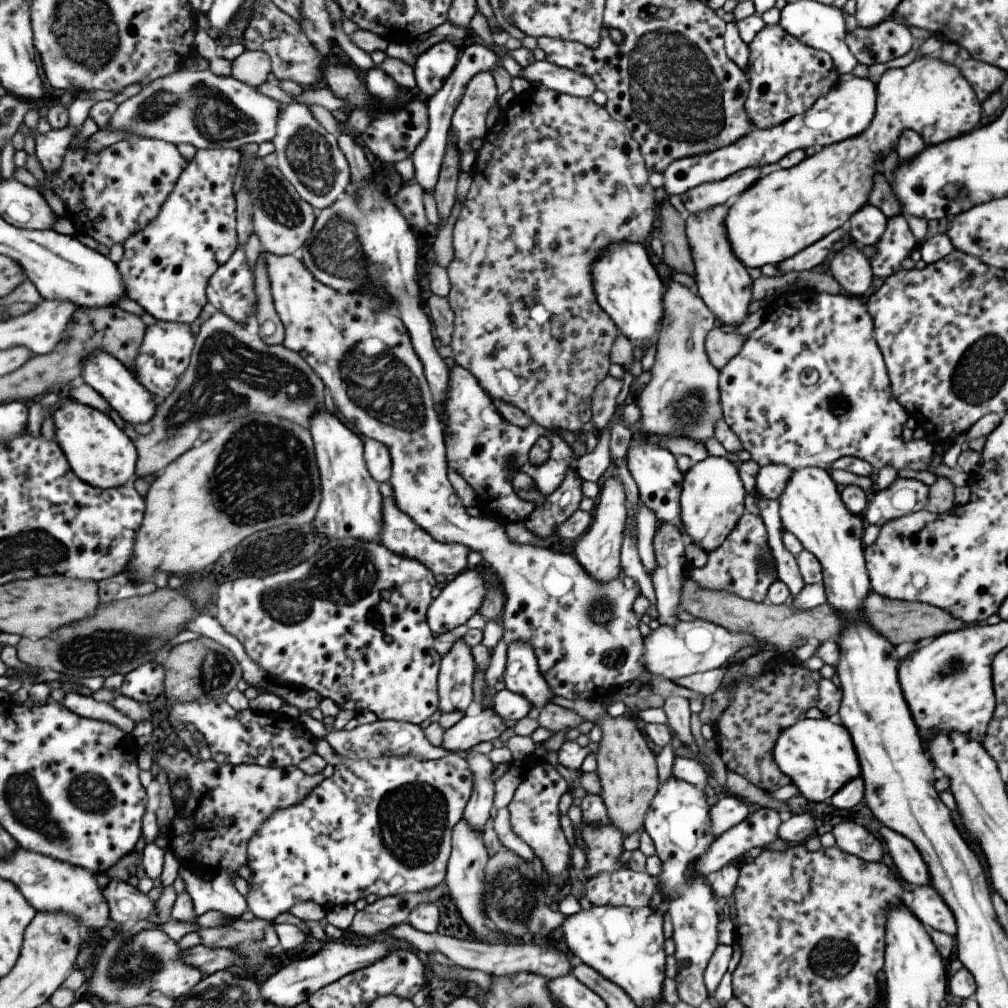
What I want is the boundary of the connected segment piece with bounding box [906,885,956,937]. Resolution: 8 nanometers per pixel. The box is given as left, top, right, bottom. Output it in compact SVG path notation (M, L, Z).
M916 886L907 894L906 905L923 926L954 936L956 924L953 913L933 887Z

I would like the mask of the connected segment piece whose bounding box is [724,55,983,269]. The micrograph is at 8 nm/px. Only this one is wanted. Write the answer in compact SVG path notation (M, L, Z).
M917 55L906 66L890 66L885 69L875 85L874 115L861 134L820 147L795 166L779 169L759 177L748 189L729 203L724 218L727 240L734 255L745 268L761 268L763 264L776 265L793 256L802 248L817 242L826 234L839 229L845 220L865 203L874 186L876 163L881 162L890 150L895 150L897 139L904 130L915 132L926 147L945 143L952 138L971 132L981 120L982 108L971 85L963 78L957 64L949 64L939 58Z

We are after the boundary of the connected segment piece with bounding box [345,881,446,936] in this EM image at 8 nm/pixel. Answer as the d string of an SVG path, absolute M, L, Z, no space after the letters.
M444 882L430 891L403 895L377 897L362 910L355 911L347 931L359 936L380 936L383 931L393 925L405 923L409 911L419 903L433 903L445 893Z

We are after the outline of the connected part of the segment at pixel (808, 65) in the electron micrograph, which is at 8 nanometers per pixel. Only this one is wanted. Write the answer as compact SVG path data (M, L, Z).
M779 23L763 28L747 45L748 95L744 102L747 116L757 129L768 129L805 112L819 97L825 96L839 79L830 56L808 47L788 35Z

